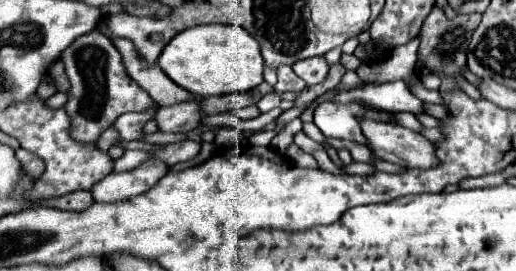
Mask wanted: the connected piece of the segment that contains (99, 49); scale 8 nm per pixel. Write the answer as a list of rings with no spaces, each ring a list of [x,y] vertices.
[[[97,30],[83,34],[63,52],[61,60],[65,62],[65,72],[71,82],[67,92],[69,100],[63,108],[71,118],[69,134],[75,138],[75,142],[95,146],[101,132],[105,132],[121,114],[147,112],[147,108],[157,108],[157,104],[151,102],[151,96],[147,96],[147,92],[129,78],[121,54],[105,34],[99,34]]]

